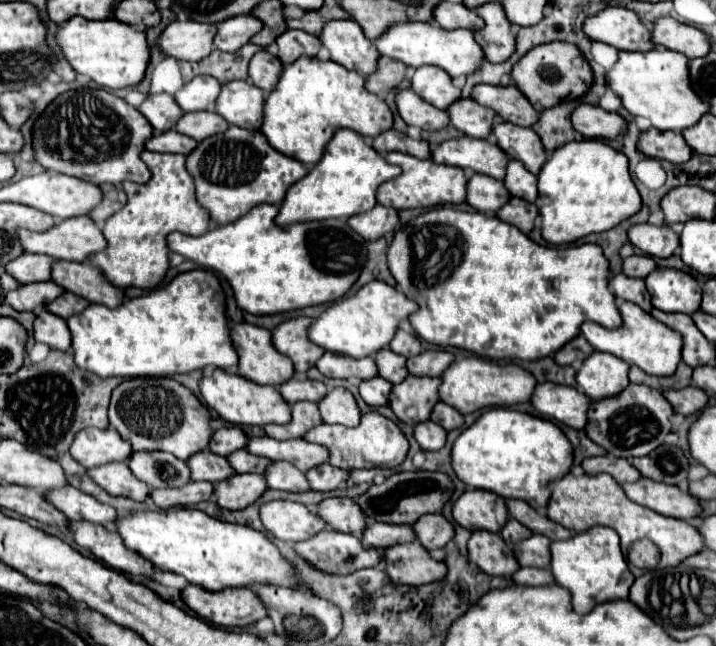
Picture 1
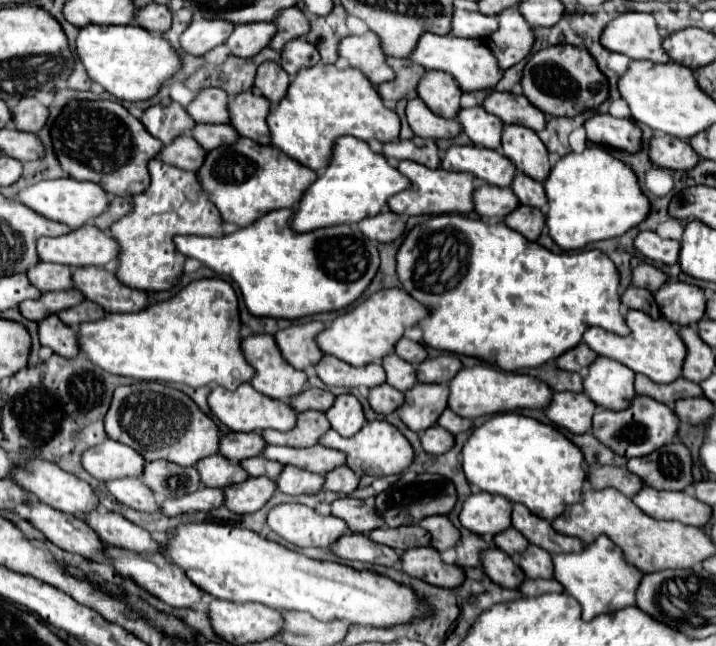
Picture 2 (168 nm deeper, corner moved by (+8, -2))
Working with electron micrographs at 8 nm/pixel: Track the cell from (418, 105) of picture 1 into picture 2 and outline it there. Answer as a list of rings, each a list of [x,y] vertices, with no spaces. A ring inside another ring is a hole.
[[[420,98],[408,100],[406,118],[412,132],[420,138],[454,138],[460,132],[460,124],[456,120],[436,116],[424,102],[420,102]]]

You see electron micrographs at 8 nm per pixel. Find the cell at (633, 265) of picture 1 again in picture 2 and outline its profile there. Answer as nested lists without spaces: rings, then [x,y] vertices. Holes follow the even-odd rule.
[[[640,262],[634,270],[632,270],[632,284],[634,286],[640,286],[640,288],[648,288],[654,292],[658,290],[658,286],[662,282],[666,282],[666,274],[662,270],[658,270],[656,266],[648,264],[648,262]]]

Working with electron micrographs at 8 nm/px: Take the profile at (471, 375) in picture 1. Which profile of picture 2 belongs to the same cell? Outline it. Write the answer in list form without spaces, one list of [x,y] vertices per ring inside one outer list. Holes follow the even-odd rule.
[[[492,366],[460,368],[460,372],[448,382],[448,388],[450,388],[448,408],[452,408],[458,416],[464,416],[464,418],[514,412],[522,408],[546,408],[552,398],[552,390],[542,380],[526,374],[504,372]]]

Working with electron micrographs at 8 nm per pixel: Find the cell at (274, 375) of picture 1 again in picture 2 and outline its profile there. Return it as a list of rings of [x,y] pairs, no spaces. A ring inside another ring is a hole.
[[[252,334],[242,338],[242,352],[246,362],[254,368],[250,380],[252,388],[276,398],[288,400],[300,394],[306,386],[306,374],[294,370],[276,348],[274,336],[270,334]]]

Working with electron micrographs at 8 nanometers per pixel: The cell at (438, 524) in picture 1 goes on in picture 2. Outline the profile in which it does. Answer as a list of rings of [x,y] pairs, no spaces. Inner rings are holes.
[[[428,516],[420,520],[420,526],[430,532],[430,546],[438,552],[452,548],[460,540],[460,532],[452,526],[446,516]]]

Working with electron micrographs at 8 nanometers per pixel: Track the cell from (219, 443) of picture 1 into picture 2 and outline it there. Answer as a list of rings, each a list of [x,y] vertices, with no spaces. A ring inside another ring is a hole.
[[[228,432],[220,438],[218,454],[232,462],[240,462],[244,458],[260,456],[264,444],[264,438],[256,432]]]

